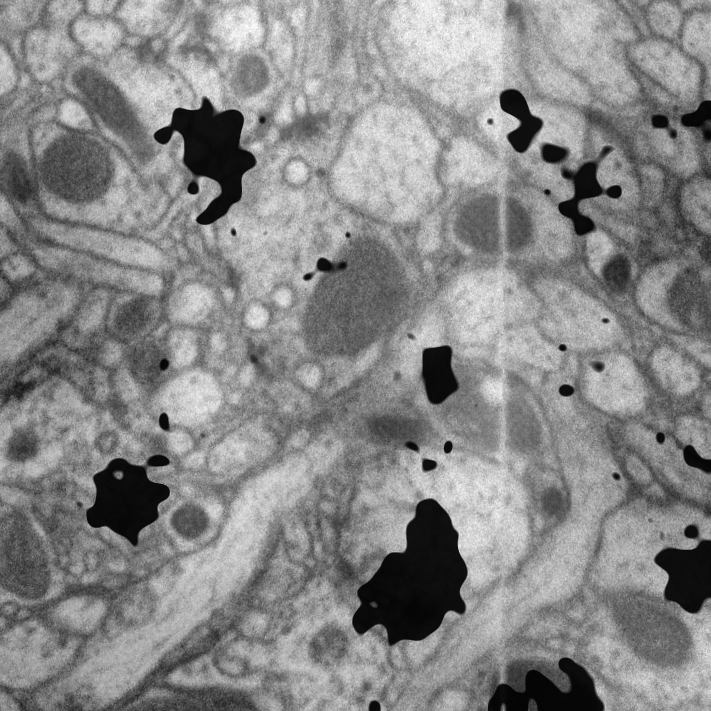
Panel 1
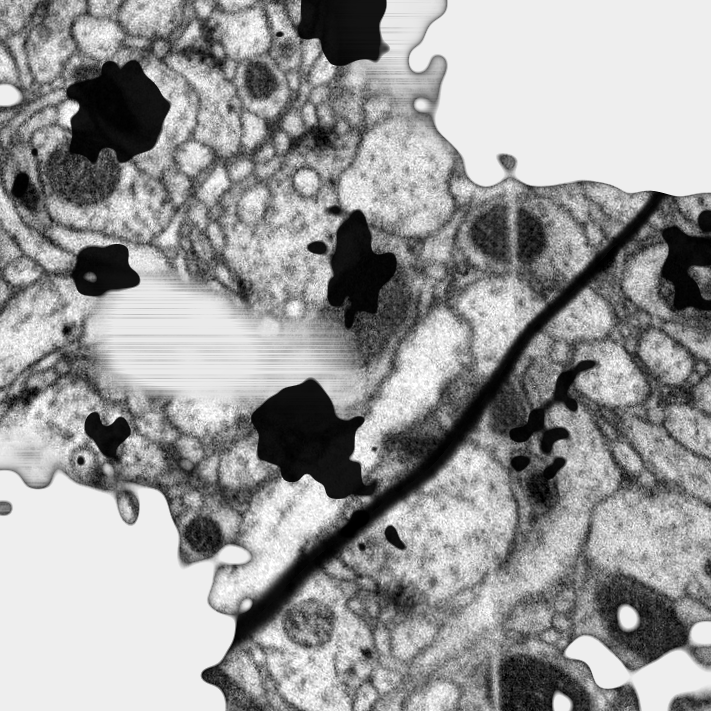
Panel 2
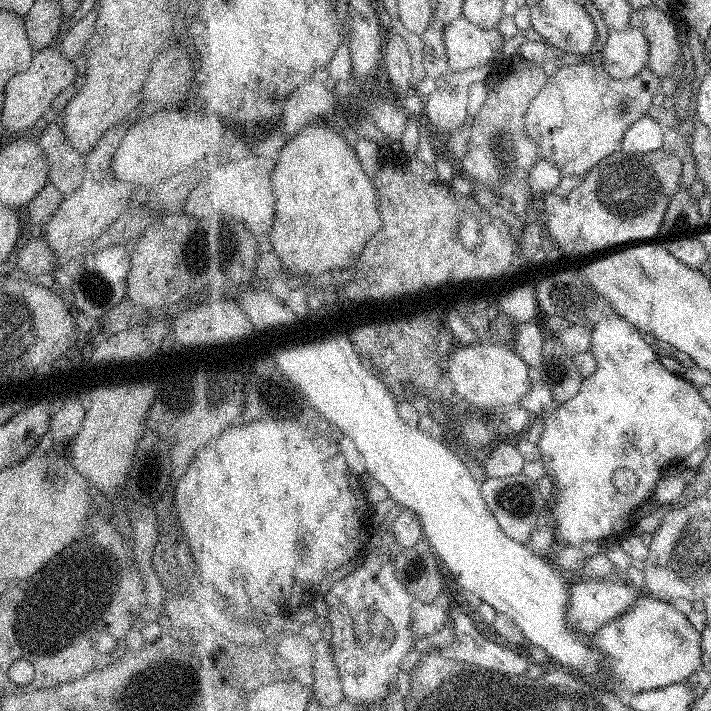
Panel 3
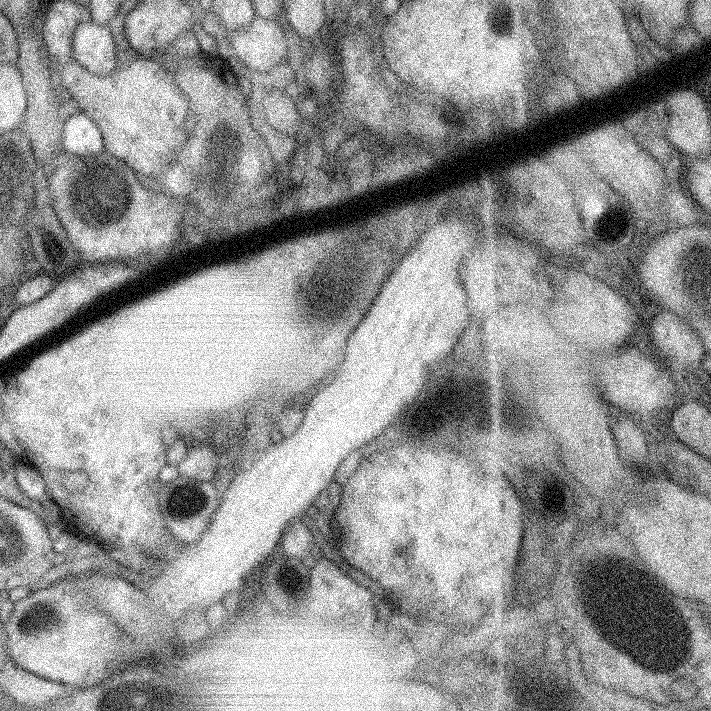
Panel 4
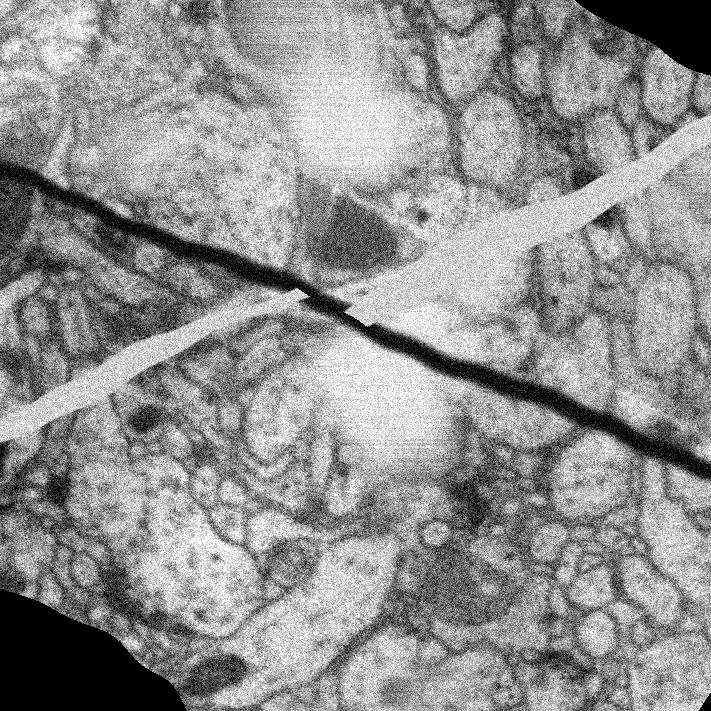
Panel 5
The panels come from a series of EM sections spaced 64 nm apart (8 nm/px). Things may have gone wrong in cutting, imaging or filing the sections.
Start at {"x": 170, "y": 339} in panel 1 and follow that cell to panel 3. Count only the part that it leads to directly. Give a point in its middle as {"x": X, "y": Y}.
{"x": 530, "y": 341}

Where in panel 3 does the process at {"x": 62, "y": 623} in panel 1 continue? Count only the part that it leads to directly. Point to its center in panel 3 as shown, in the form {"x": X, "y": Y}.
{"x": 594, "y": 602}

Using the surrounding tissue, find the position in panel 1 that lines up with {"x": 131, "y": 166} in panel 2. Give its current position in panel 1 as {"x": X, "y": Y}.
{"x": 127, "y": 162}

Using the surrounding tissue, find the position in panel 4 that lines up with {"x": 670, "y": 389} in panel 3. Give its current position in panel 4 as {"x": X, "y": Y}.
{"x": 29, "y": 385}

